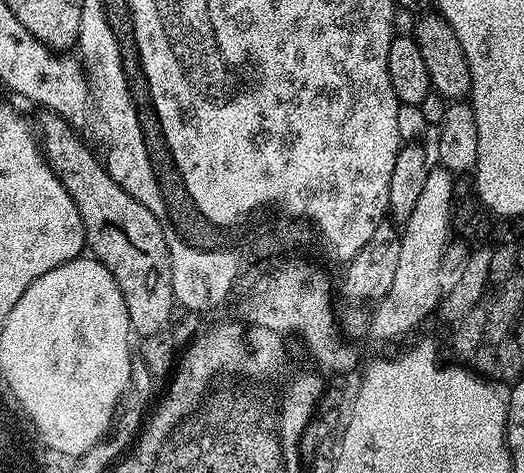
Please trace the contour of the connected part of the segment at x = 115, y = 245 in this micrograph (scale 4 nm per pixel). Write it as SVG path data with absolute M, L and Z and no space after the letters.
M47 110L40 112L39 142L49 166L62 182L62 186L74 198L74 206L78 206L78 214L84 223L84 239L89 253L106 270L110 270L114 282L118 282L118 290L122 290L122 298L126 302L128 317L132 323L133 333L137 337L152 337L169 327L168 319L172 316L174 299L171 286L171 258L174 252L166 246L166 234L162 234L162 226L158 218L150 212L137 198L131 197L114 182L105 165L88 152L88 148L79 140L77 129L61 118L56 112Z

